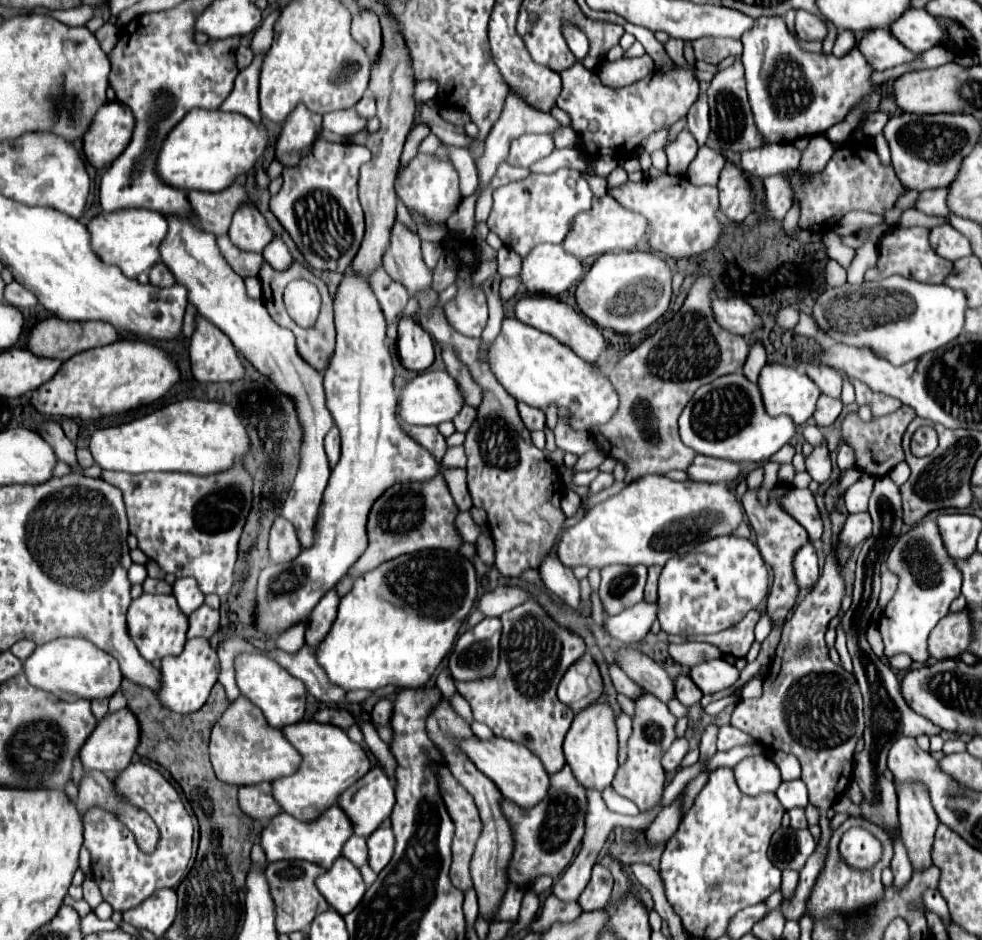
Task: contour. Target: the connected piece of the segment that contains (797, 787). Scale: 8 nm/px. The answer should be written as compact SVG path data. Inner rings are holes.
M791 780L791 782L783 782L777 788L777 798L781 802L781 806L785 810L791 808L805 808L807 806L807 788L801 780Z

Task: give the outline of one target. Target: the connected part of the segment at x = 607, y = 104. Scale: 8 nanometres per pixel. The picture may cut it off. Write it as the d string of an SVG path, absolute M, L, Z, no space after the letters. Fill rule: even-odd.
M565 22L563 36L571 52L575 54L577 62L561 74L563 92L559 94L557 106L571 116L571 122L573 122L571 128L579 134L581 142L585 144L585 152L593 158L599 158L599 156L617 158L617 150L619 150L619 156L635 152L649 134L669 128L677 120L685 118L689 106L699 96L697 78L693 76L691 70L685 70L681 66L675 66L669 72L653 70L641 82L635 82L625 88L617 88L617 90L607 88L601 84L597 72L587 70L581 64L581 60L589 52L589 40L585 32L573 22Z

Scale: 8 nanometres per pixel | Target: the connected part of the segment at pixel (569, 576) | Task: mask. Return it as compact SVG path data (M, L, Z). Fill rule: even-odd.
M553 552L541 556L539 574L553 594L565 600L573 610L579 608L579 580L573 576L573 570L563 566Z

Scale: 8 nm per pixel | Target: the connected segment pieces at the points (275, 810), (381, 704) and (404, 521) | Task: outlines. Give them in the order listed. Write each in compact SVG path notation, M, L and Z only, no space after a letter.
M255 784L247 788L239 788L239 804L243 812L255 820L271 820L281 814L281 806L273 798L271 784Z
M385 698L385 700L379 700L373 708L373 714L371 714L371 722L377 724L377 726L389 726L389 720L391 720L391 714L393 714L393 704Z
M437 472L427 482L399 482L385 490L373 504L367 520L367 536L369 536L369 548L365 554L351 566L349 578L359 578L365 572L381 566L387 560L393 560L395 556L427 550L427 548L459 548L461 538L455 530L455 516L457 506L451 500L447 482L443 478L443 472Z

